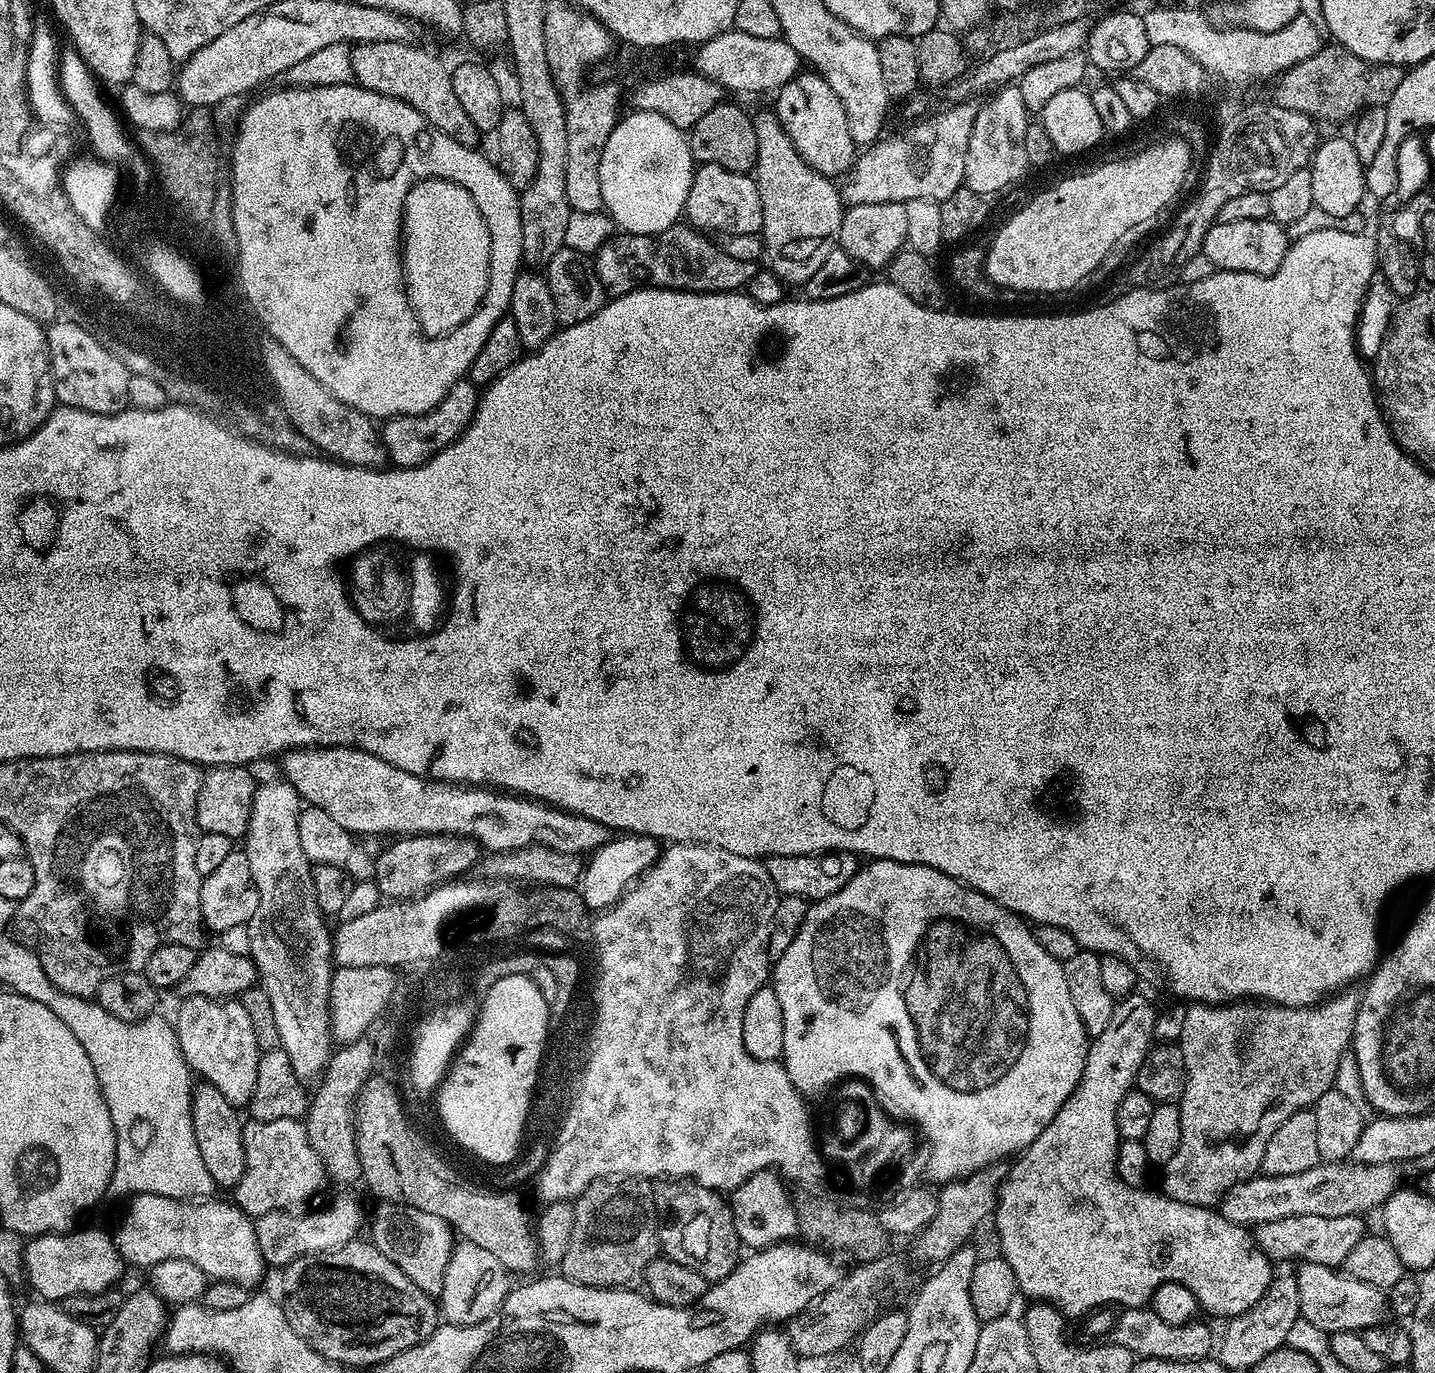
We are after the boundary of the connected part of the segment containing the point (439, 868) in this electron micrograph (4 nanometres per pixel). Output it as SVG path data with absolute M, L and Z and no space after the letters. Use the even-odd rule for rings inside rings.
M406 836L391 841L392 845L374 864L374 879L381 897L392 902L408 902L455 881L463 872L479 865L482 849L464 836Z

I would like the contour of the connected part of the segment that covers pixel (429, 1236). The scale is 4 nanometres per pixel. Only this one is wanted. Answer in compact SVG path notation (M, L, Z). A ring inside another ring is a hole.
M381 1203L372 1222L371 1243L386 1255L419 1289L428 1296L439 1297L446 1266L456 1245L453 1229L434 1214L402 1204Z

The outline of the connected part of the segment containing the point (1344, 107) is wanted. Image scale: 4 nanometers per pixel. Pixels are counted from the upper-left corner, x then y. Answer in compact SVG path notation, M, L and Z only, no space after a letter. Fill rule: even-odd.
M1325 43L1310 58L1287 68L1271 81L1271 103L1301 112L1319 121L1348 120L1360 115L1366 106L1390 102L1394 90L1402 86L1405 69L1398 64L1371 64L1358 54L1350 54L1340 44Z

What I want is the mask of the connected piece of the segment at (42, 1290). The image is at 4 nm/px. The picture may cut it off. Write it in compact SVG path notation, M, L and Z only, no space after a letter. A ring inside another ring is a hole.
M82 1228L63 1234L51 1232L45 1236L34 1236L25 1243L26 1284L40 1295L37 1297L41 1301L63 1302L74 1294L98 1294L119 1285L126 1265L116 1249L115 1239L100 1228Z

